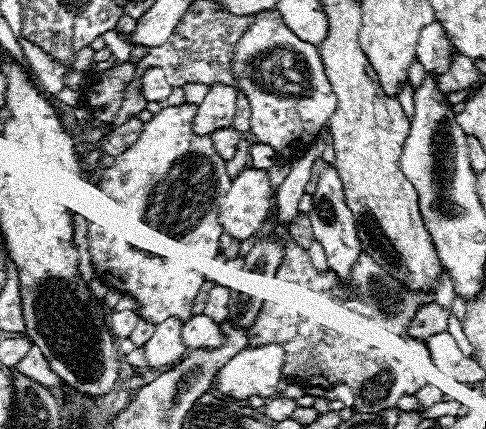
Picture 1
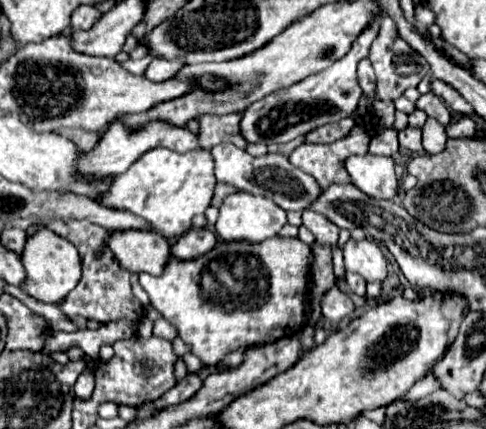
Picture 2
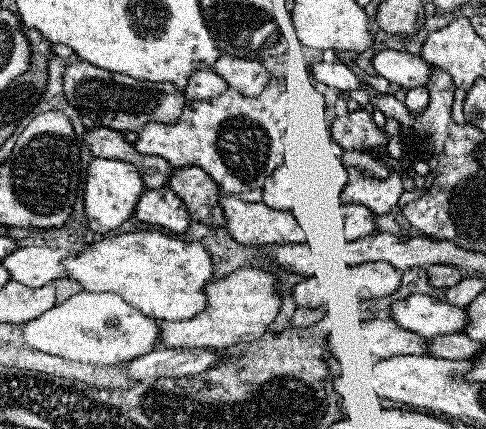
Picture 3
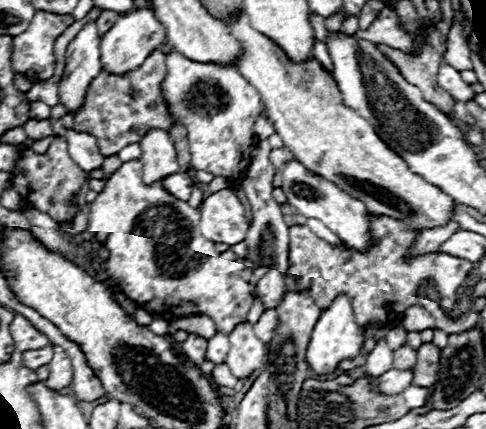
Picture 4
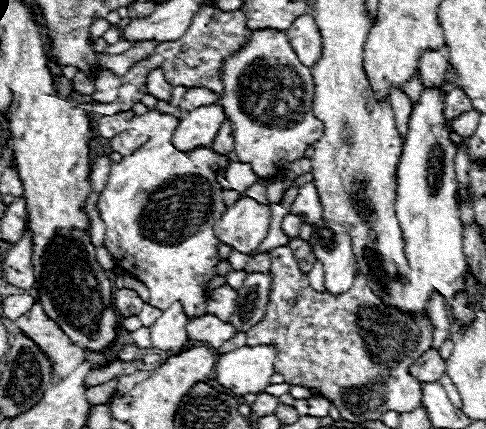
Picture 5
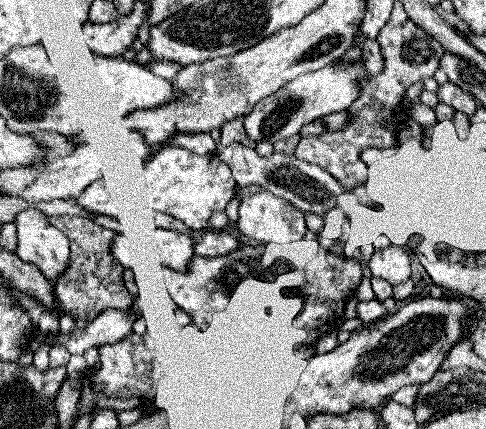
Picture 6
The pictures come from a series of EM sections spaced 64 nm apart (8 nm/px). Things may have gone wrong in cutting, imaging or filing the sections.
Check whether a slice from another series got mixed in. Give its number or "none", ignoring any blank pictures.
3

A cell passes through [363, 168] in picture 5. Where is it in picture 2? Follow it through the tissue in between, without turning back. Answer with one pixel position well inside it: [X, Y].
[310, 46]

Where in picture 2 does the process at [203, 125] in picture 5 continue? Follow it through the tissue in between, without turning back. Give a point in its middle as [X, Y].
[136, 251]

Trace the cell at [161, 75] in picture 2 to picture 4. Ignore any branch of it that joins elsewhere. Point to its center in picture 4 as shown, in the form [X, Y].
[321, 56]

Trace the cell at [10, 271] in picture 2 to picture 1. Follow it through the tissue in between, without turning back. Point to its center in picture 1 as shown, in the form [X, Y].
[157, 24]

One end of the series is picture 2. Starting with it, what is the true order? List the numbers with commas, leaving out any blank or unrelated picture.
2, 6, 4, 1, 5

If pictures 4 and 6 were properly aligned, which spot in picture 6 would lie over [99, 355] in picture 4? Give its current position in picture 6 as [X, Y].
[335, 400]

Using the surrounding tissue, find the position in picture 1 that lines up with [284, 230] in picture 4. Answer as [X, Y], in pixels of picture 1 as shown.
[286, 250]

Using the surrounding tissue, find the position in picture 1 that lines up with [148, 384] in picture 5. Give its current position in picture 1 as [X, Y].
[146, 406]

